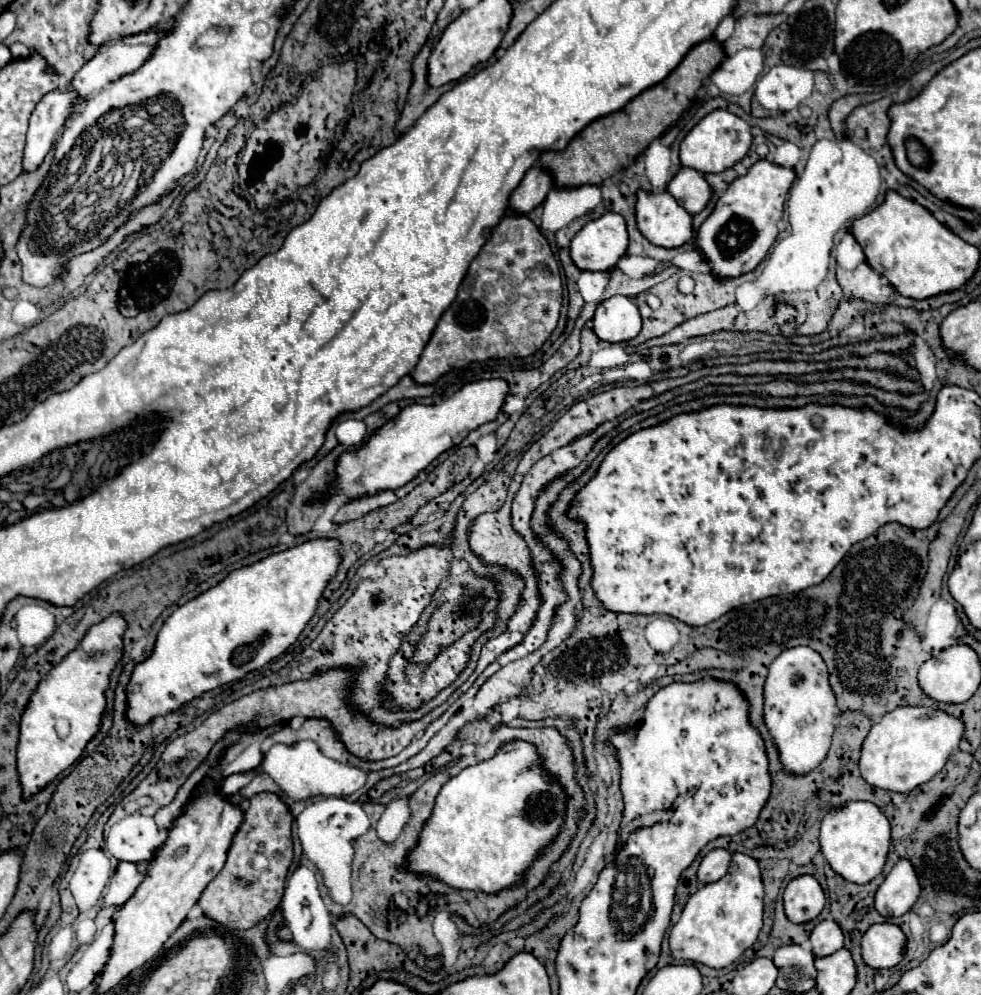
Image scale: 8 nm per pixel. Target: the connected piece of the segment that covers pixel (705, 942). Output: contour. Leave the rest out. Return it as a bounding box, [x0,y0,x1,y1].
[670,852,764,968]

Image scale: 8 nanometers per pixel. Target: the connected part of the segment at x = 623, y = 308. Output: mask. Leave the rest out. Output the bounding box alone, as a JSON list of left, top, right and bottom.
[592,296,640,342]

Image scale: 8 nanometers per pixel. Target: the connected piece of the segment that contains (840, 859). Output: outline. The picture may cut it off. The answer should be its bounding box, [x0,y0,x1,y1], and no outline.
[820,800,890,884]

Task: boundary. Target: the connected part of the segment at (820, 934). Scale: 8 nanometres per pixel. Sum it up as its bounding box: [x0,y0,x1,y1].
[810,920,844,956]

